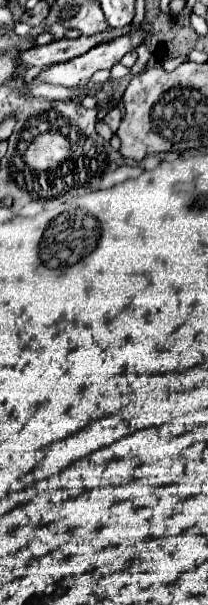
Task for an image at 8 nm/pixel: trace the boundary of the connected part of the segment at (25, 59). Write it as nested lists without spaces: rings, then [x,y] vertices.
[[[131,25],[121,27],[121,29],[107,29],[101,33],[95,33],[91,37],[79,37],[79,39],[59,39],[53,41],[49,45],[37,45],[31,47],[29,51],[21,53],[21,63],[27,67],[49,67],[49,65],[57,65],[57,63],[65,63],[77,55],[87,53],[89,49],[93,49],[99,43],[111,41],[115,37],[127,35],[131,31]]]

